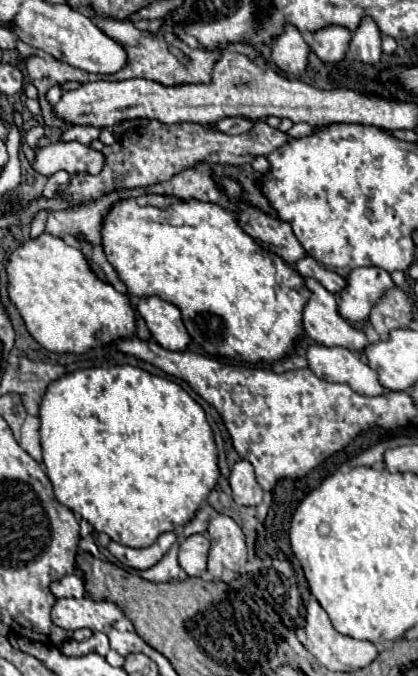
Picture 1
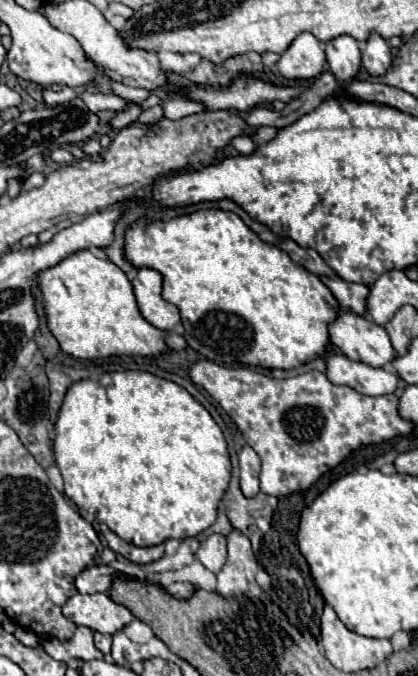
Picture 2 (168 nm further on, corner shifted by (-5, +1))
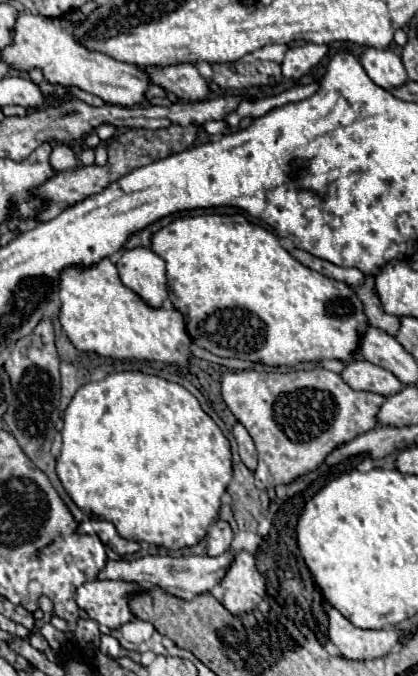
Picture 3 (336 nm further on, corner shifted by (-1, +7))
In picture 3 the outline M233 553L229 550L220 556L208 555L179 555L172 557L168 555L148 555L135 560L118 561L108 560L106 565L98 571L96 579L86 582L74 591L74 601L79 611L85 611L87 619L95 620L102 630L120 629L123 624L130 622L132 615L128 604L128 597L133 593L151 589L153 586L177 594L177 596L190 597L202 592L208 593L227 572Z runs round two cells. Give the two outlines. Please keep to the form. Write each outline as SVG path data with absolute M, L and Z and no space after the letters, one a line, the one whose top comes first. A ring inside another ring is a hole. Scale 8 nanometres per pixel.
M229 550L220 554L220 556L211 557L208 555L179 555L172 557L168 555L148 555L135 560L118 561L108 560L106 565L98 571L97 580L120 580L121 582L139 584L142 589L151 589L153 586L177 594L177 596L190 597L202 592L208 593L227 572L227 566L230 566L233 553Z
M94 579L74 591L74 601L79 611L85 611L87 619L95 620L102 630L120 629L135 617L128 597L140 591L139 584Z

